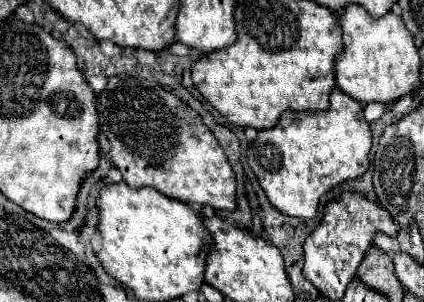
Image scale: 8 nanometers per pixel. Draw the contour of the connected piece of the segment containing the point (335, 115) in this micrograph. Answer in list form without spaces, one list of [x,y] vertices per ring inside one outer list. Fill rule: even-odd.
[[[335,88],[329,110],[285,112],[275,128],[259,130],[257,140],[247,148],[247,164],[279,212],[311,220],[323,194],[367,172],[371,140],[373,134],[363,116],[363,104]]]

